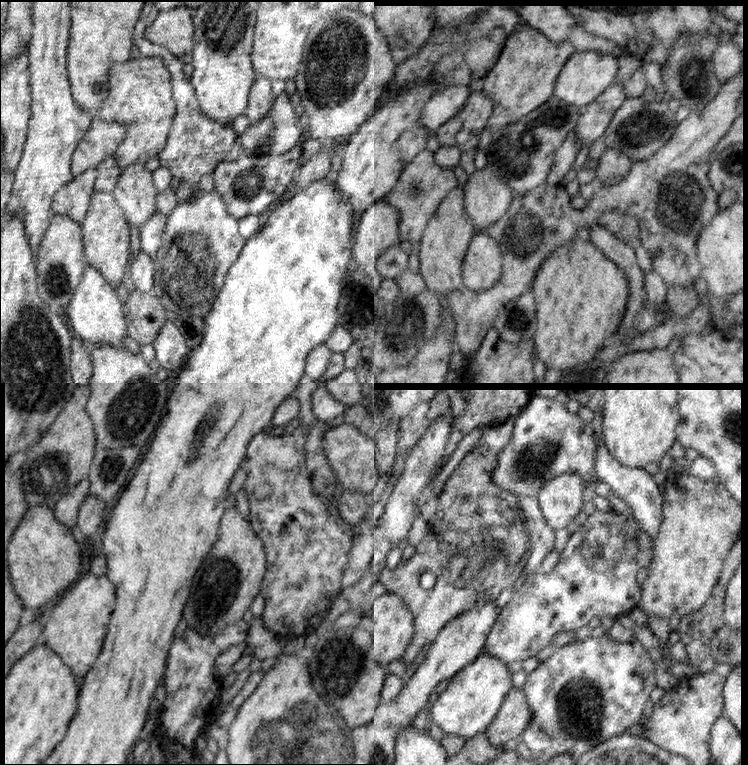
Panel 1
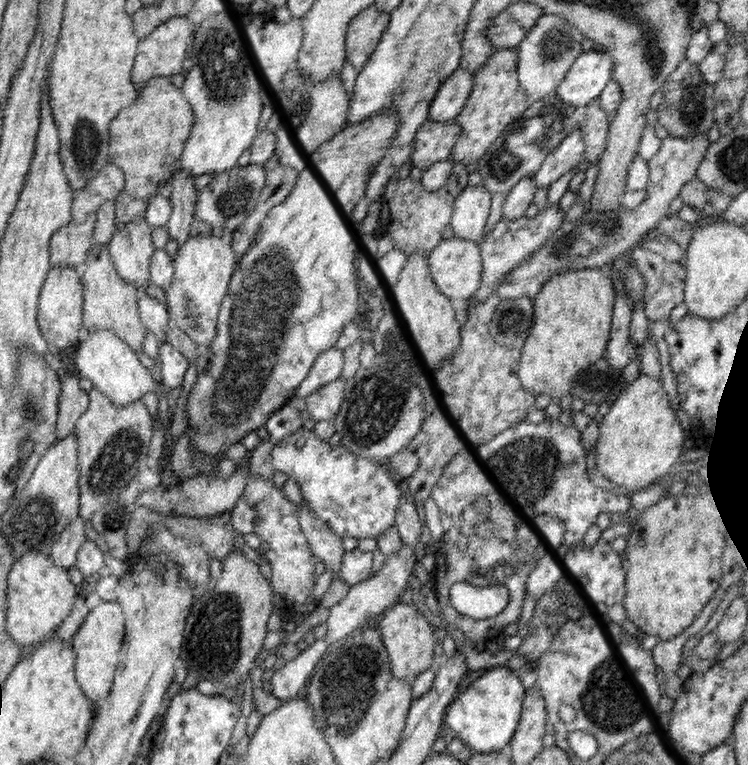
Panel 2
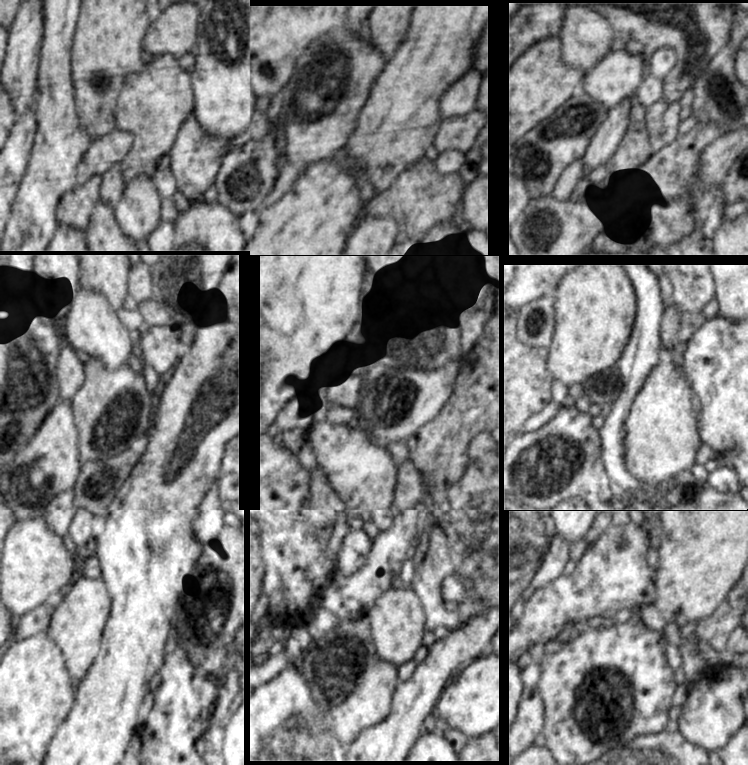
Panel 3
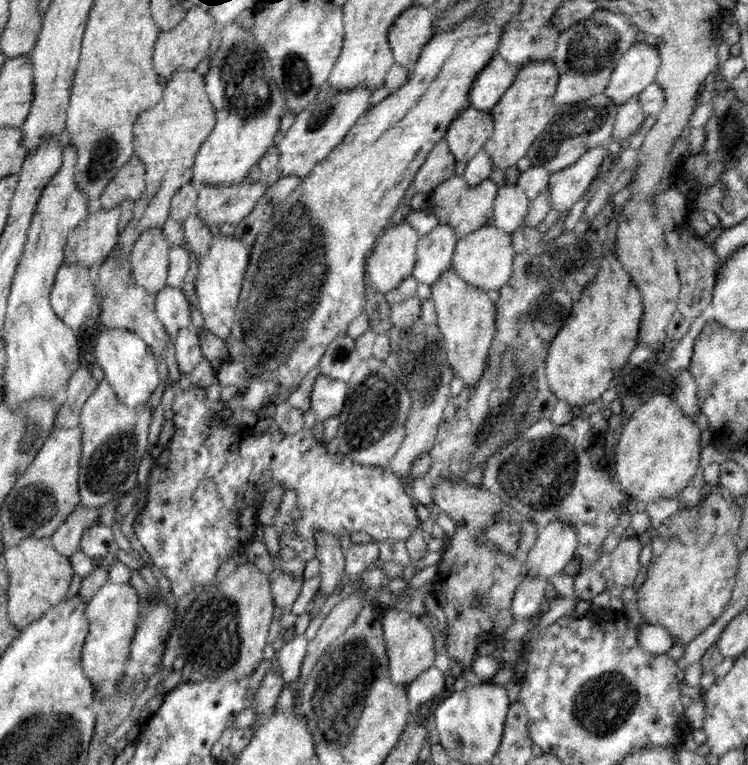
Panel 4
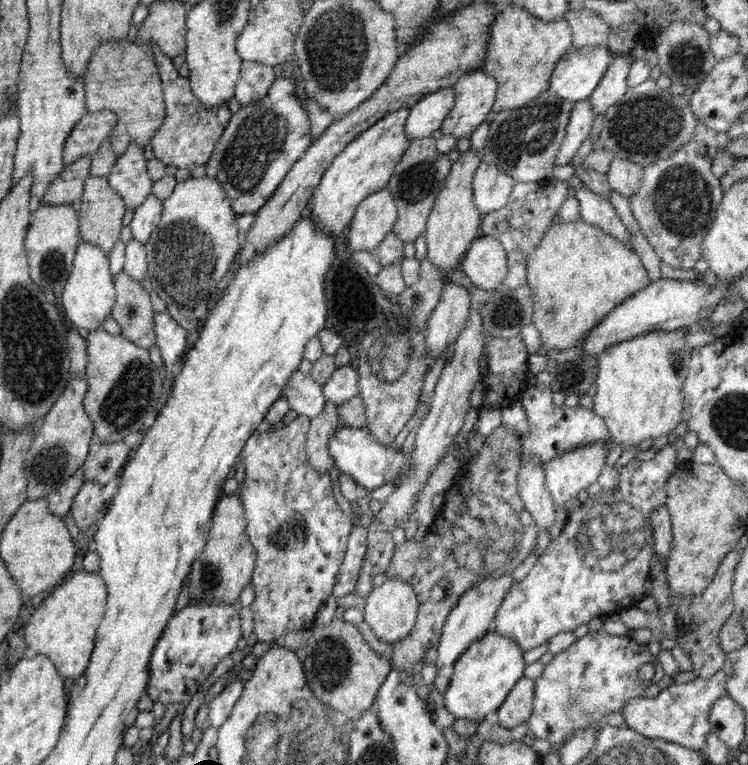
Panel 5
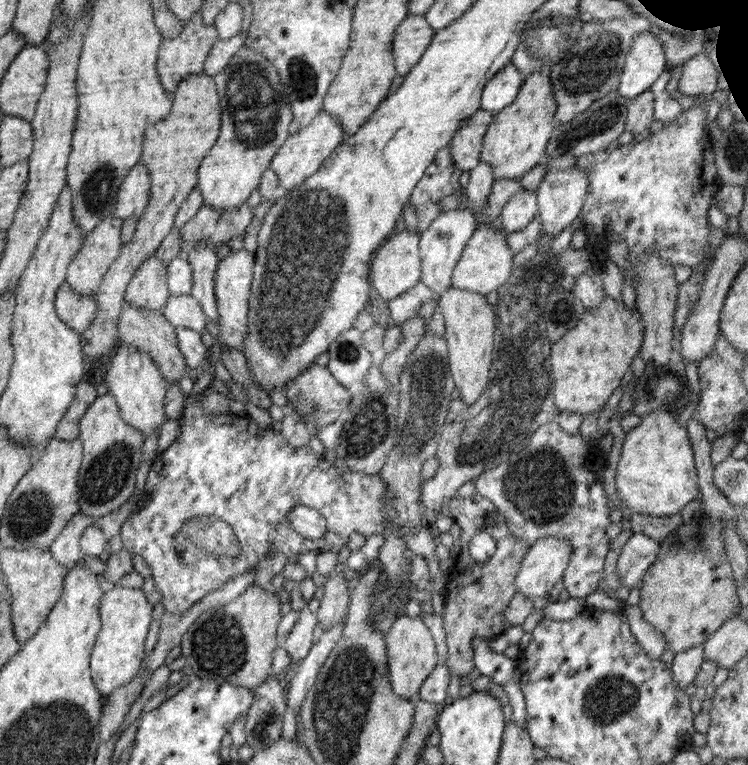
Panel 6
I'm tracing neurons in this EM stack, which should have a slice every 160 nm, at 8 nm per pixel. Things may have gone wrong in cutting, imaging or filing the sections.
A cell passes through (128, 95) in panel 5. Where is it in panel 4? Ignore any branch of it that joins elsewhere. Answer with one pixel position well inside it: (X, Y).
(167, 137)

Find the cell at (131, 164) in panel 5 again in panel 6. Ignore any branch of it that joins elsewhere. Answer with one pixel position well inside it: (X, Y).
(148, 290)

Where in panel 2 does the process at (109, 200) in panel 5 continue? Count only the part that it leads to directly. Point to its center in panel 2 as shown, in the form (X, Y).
(109, 302)

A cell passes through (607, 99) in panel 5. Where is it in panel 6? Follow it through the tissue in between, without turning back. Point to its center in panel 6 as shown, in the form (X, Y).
(561, 194)

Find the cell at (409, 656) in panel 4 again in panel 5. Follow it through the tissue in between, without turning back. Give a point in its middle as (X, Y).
(391, 611)

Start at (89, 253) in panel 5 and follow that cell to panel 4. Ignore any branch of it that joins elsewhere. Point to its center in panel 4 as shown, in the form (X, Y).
(130, 368)

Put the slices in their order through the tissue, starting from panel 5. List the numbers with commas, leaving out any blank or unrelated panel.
5, 1, 3, 2, 4, 6

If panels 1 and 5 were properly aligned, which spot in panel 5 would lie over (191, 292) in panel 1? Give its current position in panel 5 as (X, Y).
(191, 291)

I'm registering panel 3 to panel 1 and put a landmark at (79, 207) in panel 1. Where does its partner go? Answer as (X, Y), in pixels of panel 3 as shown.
(79, 202)

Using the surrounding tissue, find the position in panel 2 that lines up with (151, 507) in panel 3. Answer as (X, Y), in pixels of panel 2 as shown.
(160, 525)

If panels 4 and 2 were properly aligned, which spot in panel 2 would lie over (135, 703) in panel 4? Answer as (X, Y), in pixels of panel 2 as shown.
(141, 722)

